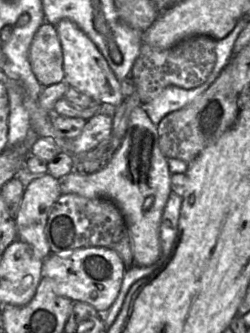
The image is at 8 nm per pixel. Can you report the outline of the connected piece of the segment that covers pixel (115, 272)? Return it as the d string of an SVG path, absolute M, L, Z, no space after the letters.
M86 247L70 254L50 254L44 259L43 277L53 283L54 292L72 301L85 302L99 313L106 312L116 300L126 267L117 252L106 247Z

